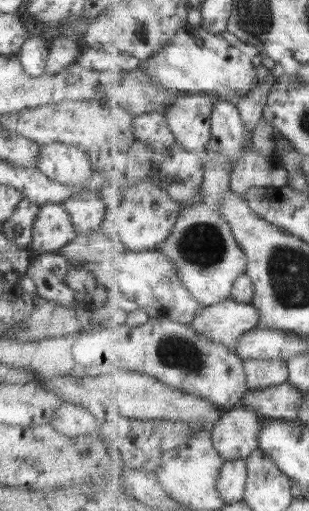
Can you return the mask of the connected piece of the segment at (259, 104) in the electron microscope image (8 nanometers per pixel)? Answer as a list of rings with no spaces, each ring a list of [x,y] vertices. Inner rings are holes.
[[[270,73],[266,81],[256,86],[248,95],[237,100],[237,106],[245,120],[246,127],[250,130],[253,130],[265,116],[265,107],[275,83],[276,79]]]

